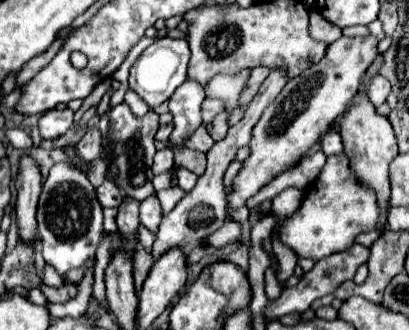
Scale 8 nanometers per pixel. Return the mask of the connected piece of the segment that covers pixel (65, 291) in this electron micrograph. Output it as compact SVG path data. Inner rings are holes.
M40 284L40 290L42 290L42 294L46 296L46 300L50 304L54 304L54 302L66 302L66 300L70 300L70 298L76 296L76 286L74 284L66 284L66 286L60 286L60 288L50 288L46 284Z

